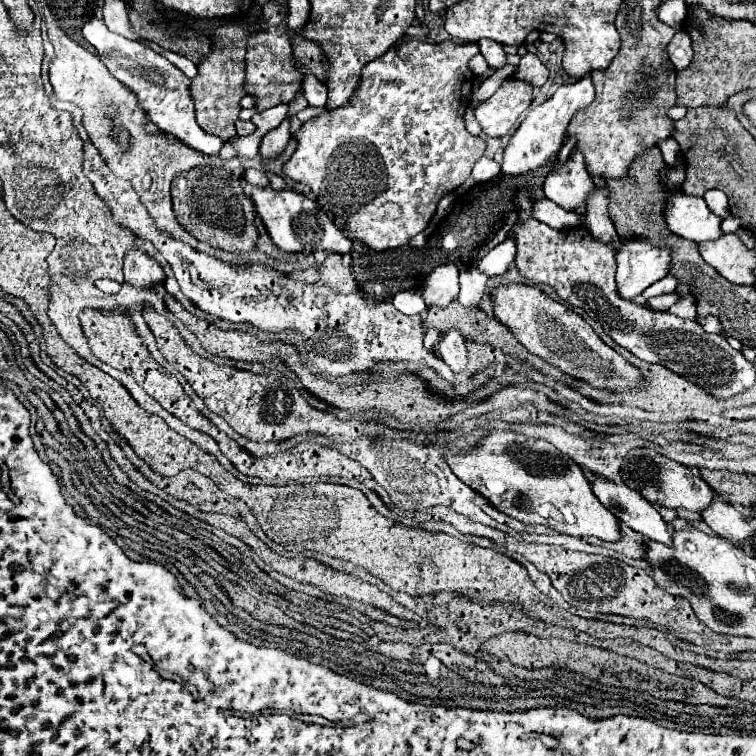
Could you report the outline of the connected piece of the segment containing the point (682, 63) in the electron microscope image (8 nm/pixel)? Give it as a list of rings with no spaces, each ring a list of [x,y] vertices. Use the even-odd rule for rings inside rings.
[[[677,31],[675,37],[671,39],[669,47],[667,47],[667,53],[669,53],[669,61],[673,63],[673,67],[677,71],[685,69],[691,63],[691,57],[693,57],[691,37],[685,31]]]

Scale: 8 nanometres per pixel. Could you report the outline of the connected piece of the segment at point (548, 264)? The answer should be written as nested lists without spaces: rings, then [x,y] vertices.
[[[521,189],[519,199],[515,199],[519,219],[509,233],[517,245],[515,263],[523,279],[555,287],[565,303],[581,307],[619,347],[631,351],[641,361],[669,367],[717,399],[729,399],[755,383],[755,367],[723,335],[705,333],[697,321],[681,319],[667,311],[653,311],[647,305],[623,299],[615,285],[615,251],[597,241],[583,225],[571,229],[543,225],[531,215],[533,203],[529,191]]]

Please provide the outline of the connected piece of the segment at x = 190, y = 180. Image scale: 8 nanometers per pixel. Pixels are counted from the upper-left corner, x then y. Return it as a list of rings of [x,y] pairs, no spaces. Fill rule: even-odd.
[[[207,165],[183,171],[173,179],[171,197],[177,221],[199,241],[235,253],[255,247],[259,237],[255,227],[255,207],[245,195],[241,179],[235,177],[229,169]]]

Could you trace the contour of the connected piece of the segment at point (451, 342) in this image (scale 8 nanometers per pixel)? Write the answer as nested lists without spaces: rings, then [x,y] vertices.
[[[451,329],[447,333],[441,333],[441,341],[439,341],[437,353],[441,355],[441,359],[455,373],[465,371],[465,365],[467,365],[467,349],[465,349],[465,339],[459,335],[459,331]]]

